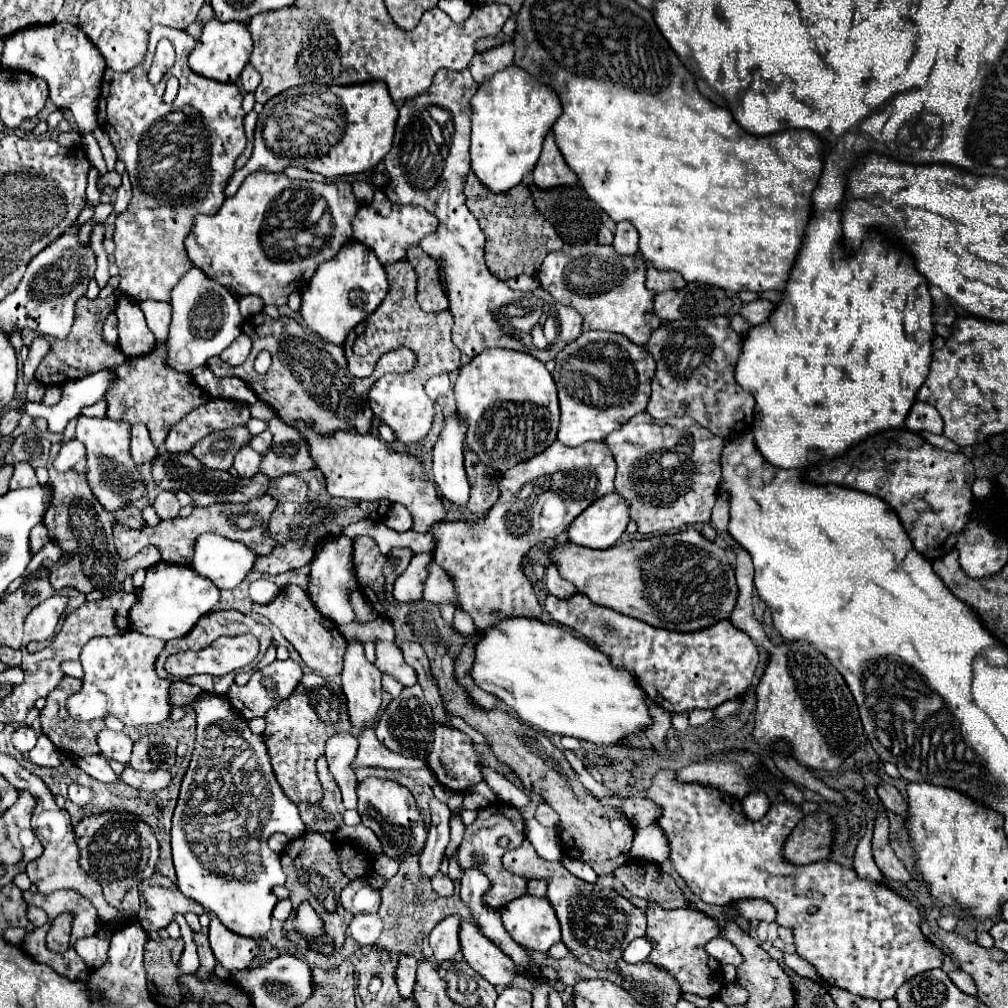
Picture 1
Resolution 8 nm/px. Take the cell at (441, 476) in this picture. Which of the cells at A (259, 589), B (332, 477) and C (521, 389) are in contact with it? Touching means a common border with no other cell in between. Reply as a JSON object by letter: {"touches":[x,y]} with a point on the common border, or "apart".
{"A":"apart","B":{"touches":[437,490]},"C":{"touches":[464,428]}}

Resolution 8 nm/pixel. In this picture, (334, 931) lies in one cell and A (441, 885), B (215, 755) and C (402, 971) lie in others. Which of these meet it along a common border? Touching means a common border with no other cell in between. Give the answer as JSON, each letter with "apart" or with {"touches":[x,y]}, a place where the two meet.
{"A":"apart","B":{"touches":[282,869]},"C":"apart"}

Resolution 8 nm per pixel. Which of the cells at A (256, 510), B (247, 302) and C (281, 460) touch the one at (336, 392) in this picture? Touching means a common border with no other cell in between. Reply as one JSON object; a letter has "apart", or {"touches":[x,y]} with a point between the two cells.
{"A":"apart","B":{"touches":[253,314]},"C":{"touches":[284,421]}}

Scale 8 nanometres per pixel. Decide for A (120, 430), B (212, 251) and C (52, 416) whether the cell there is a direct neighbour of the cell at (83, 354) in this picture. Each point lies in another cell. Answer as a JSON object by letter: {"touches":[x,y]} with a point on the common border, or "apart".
{"A":"apart","B":"apart","C":{"touches":[87,374]}}

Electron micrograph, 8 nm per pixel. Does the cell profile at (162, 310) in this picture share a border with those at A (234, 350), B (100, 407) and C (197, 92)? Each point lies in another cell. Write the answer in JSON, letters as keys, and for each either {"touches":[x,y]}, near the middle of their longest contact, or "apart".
{"A":"apart","B":"apart","C":{"touches":[154,299]}}

